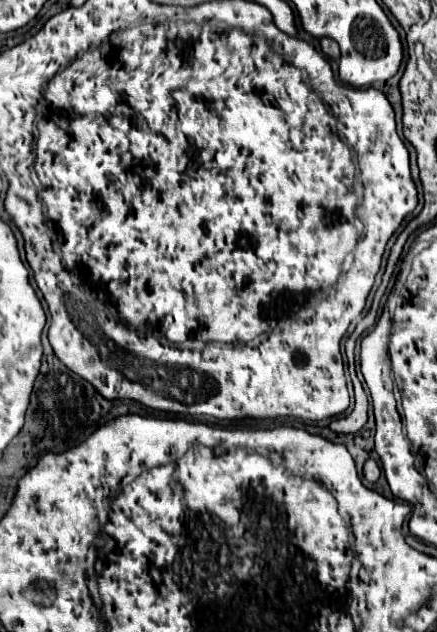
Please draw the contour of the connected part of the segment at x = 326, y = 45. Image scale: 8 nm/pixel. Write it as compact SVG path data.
M321 38L319 42L321 42L321 50L323 50L329 58L339 60L341 52L339 52L339 46L337 46L337 42L335 42L335 40L331 40L331 38Z

